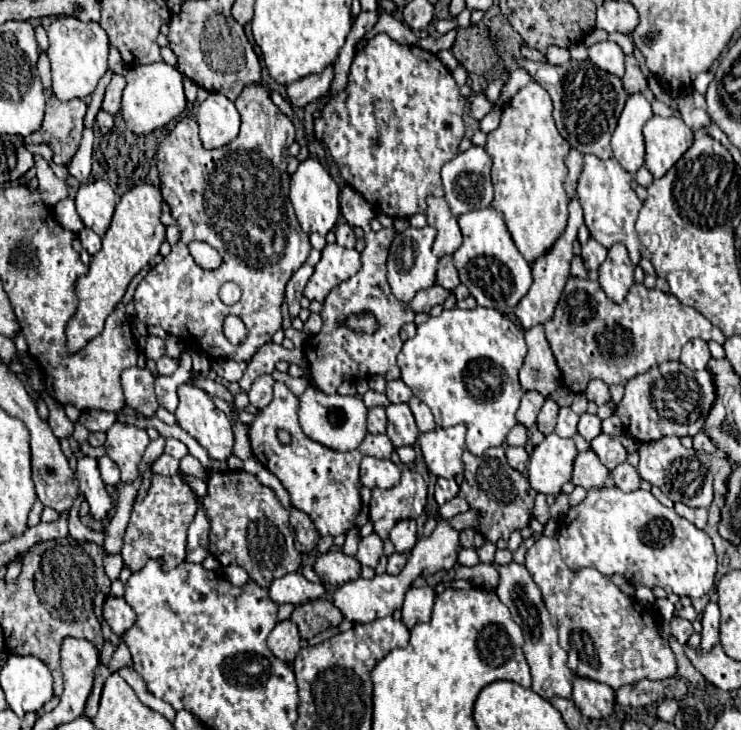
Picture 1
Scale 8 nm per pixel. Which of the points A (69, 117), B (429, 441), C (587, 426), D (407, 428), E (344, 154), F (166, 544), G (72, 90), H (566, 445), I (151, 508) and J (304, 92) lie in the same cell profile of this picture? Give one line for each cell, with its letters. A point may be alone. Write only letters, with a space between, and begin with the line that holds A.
A
B
C
D
E
F I
G
H
J

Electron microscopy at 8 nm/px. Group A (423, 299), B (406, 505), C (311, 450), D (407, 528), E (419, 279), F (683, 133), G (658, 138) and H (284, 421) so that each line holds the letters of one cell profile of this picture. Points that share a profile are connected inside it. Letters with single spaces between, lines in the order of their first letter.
A
B
C H
D
E
F G

